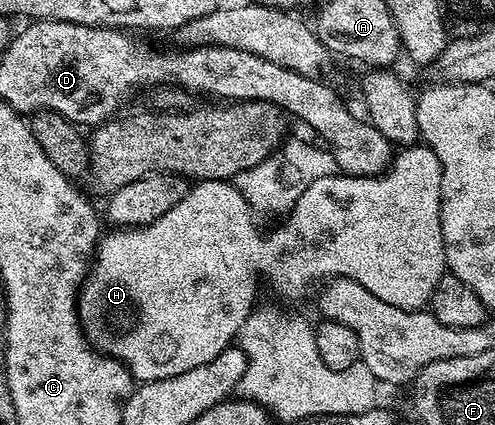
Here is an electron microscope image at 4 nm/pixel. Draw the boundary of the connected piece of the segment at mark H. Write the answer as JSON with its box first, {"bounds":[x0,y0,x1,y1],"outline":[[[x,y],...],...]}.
{"bounds":[77,142,447,382],"outline":[[[416,142],[410,146],[404,147],[403,152],[394,157],[391,161],[390,168],[387,171],[382,172],[379,176],[344,176],[342,174],[336,174],[334,176],[326,176],[325,178],[317,178],[317,182],[313,182],[313,186],[309,186],[309,190],[305,190],[305,194],[301,194],[301,198],[297,198],[294,208],[287,213],[285,217],[285,222],[279,222],[272,232],[267,232],[263,236],[261,229],[255,225],[255,220],[257,220],[256,213],[252,212],[251,207],[247,204],[246,198],[239,193],[239,189],[235,187],[234,183],[228,182],[226,180],[200,180],[198,182],[192,183],[191,189],[180,198],[179,201],[172,203],[170,208],[165,214],[161,214],[153,221],[152,224],[147,224],[143,228],[129,228],[126,230],[111,230],[111,232],[102,237],[99,242],[99,247],[95,249],[95,255],[93,257],[93,263],[88,271],[87,278],[83,282],[82,288],[79,289],[79,299],[77,301],[77,311],[79,314],[80,325],[85,329],[86,335],[90,337],[92,341],[99,340],[98,347],[102,349],[106,355],[114,356],[116,360],[121,361],[128,370],[131,371],[132,377],[136,381],[146,382],[159,379],[173,378],[174,375],[184,374],[185,371],[191,370],[193,367],[205,366],[207,362],[213,361],[223,350],[232,346],[233,341],[238,337],[241,326],[249,318],[249,314],[255,311],[257,307],[257,301],[255,299],[259,296],[259,279],[264,276],[269,283],[275,287],[275,292],[279,296],[288,296],[291,300],[299,300],[307,291],[310,290],[311,284],[318,285],[320,281],[324,278],[334,278],[337,276],[348,276],[353,278],[357,282],[361,282],[361,286],[365,286],[365,290],[369,290],[369,294],[377,294],[377,298],[381,298],[381,302],[389,302],[389,306],[397,306],[401,310],[406,312],[413,312],[422,309],[424,305],[428,303],[433,294],[433,290],[437,286],[437,282],[445,275],[445,269],[447,268],[447,259],[443,253],[443,221],[441,219],[441,201],[443,199],[443,171],[441,170],[441,162],[437,162],[437,154],[433,154],[433,150],[428,148],[426,144],[422,142]]]}

